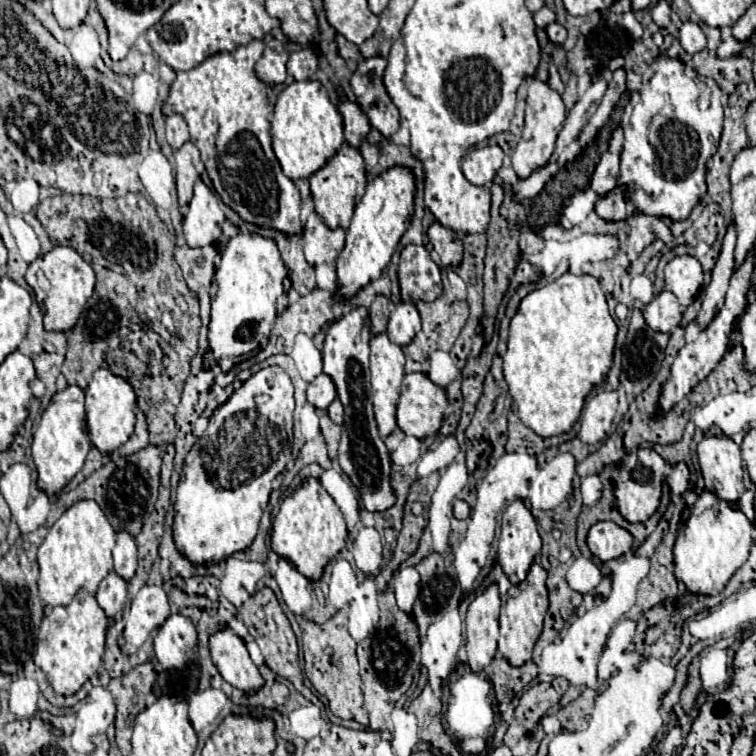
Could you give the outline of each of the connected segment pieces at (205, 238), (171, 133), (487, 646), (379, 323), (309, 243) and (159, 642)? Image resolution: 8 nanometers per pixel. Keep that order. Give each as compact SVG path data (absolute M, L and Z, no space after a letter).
M199 180L195 184L195 196L189 204L189 210L183 220L183 234L187 246L203 248L217 244L223 232L225 214L219 208L217 196Z
M173 114L165 120L167 126L167 142L171 150L179 150L185 142L189 142L189 130L187 122L181 118L181 114Z
M491 584L481 596L477 596L467 610L467 656L473 672L483 672L491 664L497 652L499 638L499 592L497 584Z
M377 296L375 302L369 308L369 314L371 314L371 334L373 336L385 332L385 326L387 326L387 320L389 320L387 304L389 304L389 300L385 296Z
M313 212L307 218L305 230L303 230L303 252L311 266L317 266L323 262L327 264L335 262L343 246L345 246L345 230L327 228L323 220L317 216L317 212Z
M171 614L155 638L155 656L165 670L183 670L193 662L197 630L181 614Z

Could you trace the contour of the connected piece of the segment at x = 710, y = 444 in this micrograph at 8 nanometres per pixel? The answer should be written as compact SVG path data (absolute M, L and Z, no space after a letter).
M705 436L697 446L697 458L705 488L739 508L739 498L745 492L739 446L725 436Z

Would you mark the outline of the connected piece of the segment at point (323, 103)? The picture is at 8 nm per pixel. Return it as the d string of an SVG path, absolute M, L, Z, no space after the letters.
M293 82L281 92L273 110L271 136L283 174L293 182L299 178L309 178L337 154L343 144L343 122L321 82Z

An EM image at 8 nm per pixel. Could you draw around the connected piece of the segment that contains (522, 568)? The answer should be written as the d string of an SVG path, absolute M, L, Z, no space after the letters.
M515 500L503 512L497 562L507 574L511 584L519 584L527 578L527 572L541 552L541 536L537 532L535 518L523 500Z

